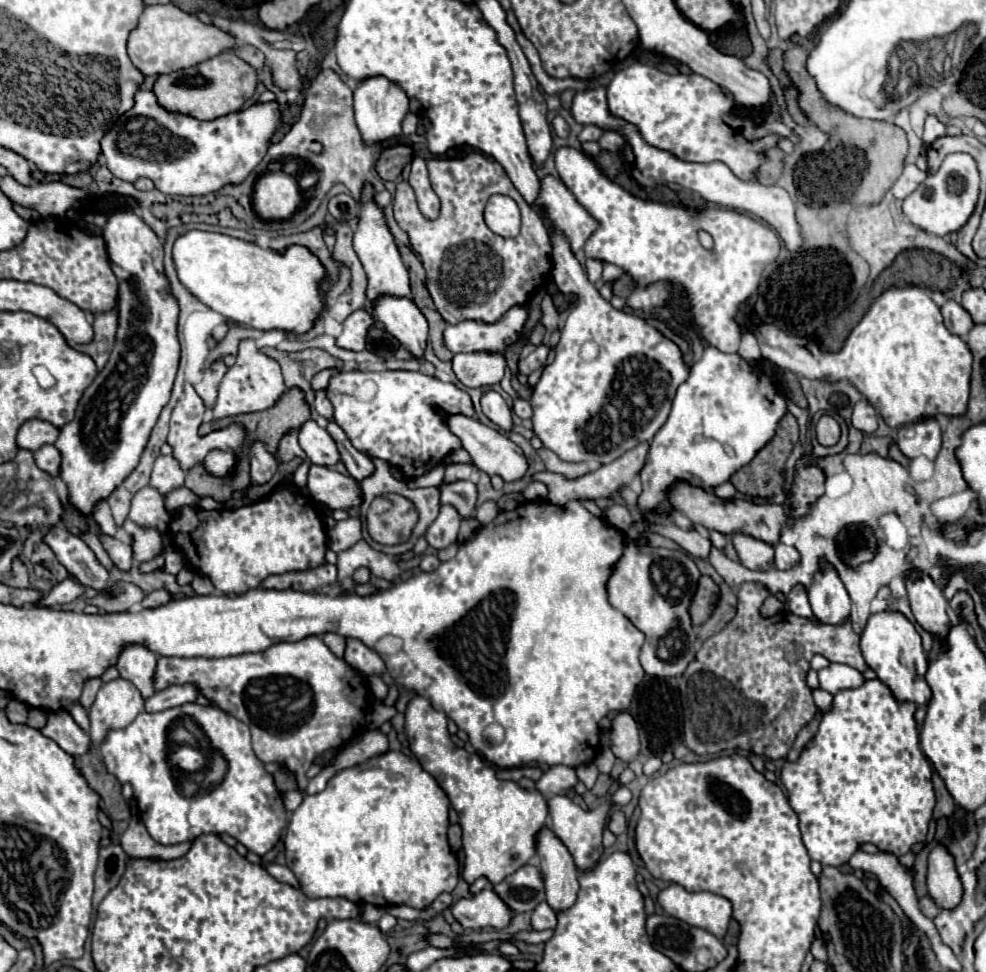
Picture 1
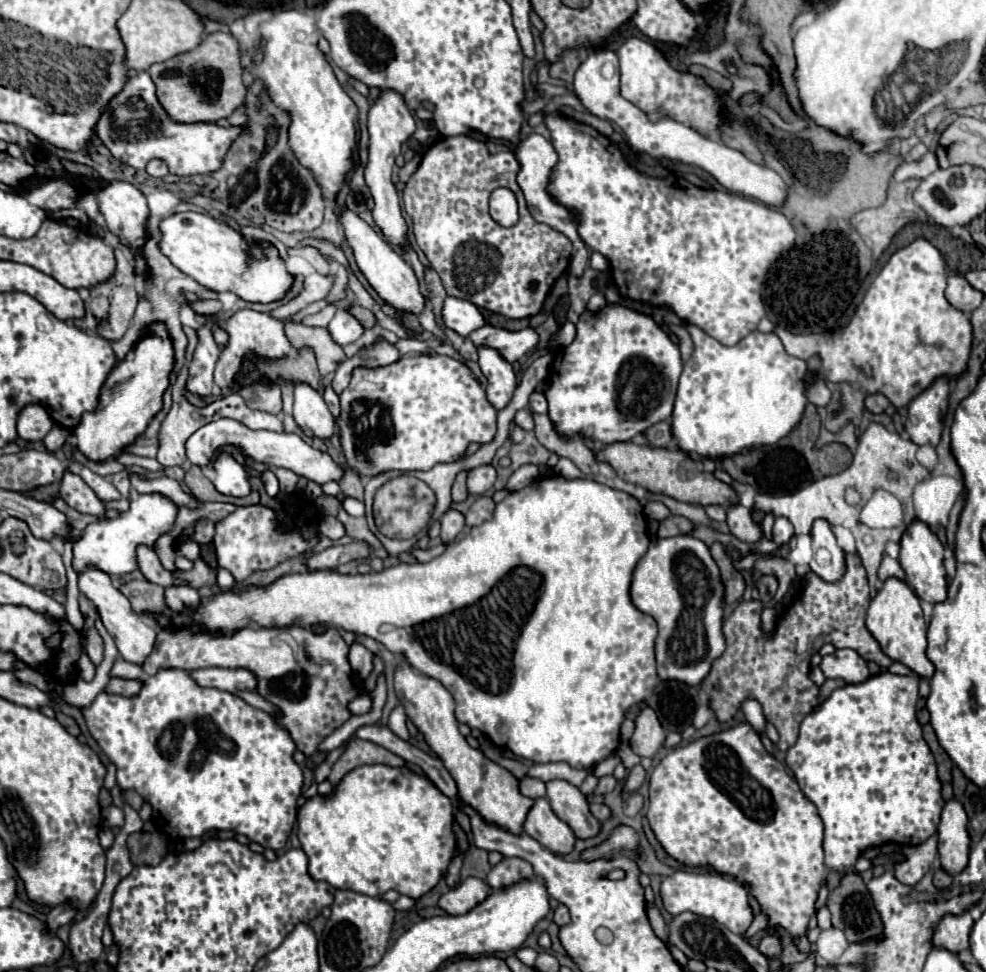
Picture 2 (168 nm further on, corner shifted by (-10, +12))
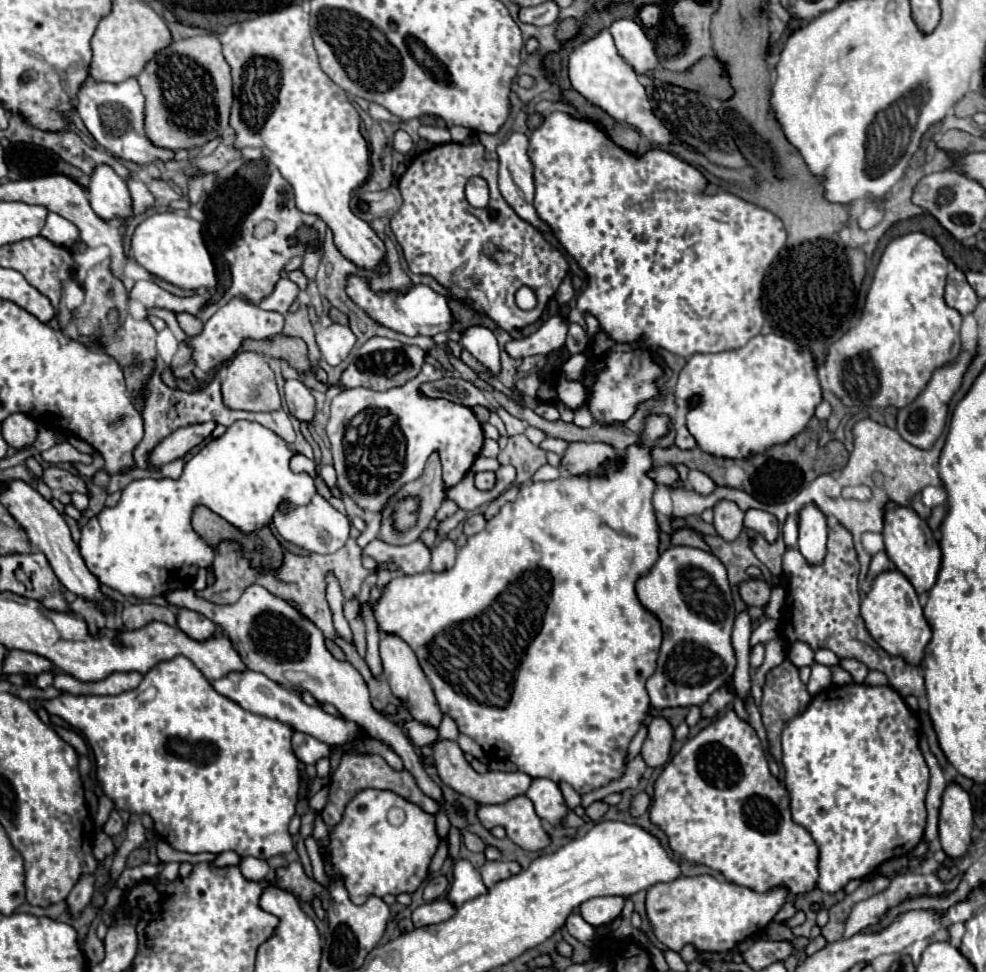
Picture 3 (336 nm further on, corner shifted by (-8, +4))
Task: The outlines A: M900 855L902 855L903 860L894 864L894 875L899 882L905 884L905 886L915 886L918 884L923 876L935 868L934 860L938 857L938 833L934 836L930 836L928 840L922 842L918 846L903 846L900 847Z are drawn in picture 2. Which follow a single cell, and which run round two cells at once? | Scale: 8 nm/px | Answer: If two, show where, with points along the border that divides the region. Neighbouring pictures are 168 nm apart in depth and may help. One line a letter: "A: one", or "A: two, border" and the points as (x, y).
A: one

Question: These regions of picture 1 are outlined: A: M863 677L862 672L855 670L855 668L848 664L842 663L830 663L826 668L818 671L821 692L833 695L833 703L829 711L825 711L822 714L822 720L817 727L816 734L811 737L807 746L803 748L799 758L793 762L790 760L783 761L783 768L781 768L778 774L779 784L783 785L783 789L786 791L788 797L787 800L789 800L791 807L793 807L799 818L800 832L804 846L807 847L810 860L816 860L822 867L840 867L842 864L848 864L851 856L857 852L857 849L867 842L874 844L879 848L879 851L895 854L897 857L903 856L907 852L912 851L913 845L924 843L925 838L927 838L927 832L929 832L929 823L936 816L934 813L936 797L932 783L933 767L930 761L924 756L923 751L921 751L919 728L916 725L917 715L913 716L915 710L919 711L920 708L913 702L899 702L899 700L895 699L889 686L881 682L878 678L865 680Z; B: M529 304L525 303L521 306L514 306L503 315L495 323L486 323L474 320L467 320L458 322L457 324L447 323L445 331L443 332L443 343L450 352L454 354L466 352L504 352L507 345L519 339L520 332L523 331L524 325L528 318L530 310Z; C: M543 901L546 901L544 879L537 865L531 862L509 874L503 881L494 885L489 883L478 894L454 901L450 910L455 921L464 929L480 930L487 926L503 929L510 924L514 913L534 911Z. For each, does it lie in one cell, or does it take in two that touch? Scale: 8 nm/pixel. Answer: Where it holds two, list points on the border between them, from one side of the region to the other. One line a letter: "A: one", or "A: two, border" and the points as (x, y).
A: two, border (866, 680), (857, 687), (841, 689), (833, 695)
B: one
C: two, border (493, 885), (492, 889), (494, 892), (513, 913)

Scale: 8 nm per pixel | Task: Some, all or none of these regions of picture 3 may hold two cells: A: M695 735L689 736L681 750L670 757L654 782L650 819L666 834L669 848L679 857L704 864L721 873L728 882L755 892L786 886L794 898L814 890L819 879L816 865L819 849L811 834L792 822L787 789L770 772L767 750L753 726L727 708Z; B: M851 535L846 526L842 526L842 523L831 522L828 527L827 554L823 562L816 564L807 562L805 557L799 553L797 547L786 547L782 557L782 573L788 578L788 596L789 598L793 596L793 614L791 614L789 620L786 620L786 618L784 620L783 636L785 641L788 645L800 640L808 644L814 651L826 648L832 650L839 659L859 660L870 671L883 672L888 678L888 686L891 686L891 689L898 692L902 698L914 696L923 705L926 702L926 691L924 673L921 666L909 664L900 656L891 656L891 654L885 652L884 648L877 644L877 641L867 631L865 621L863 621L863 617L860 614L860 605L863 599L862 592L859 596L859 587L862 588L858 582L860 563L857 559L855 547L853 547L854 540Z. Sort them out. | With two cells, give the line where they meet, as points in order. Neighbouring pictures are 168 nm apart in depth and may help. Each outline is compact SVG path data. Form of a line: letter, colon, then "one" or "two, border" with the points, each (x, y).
A: one
B: one

